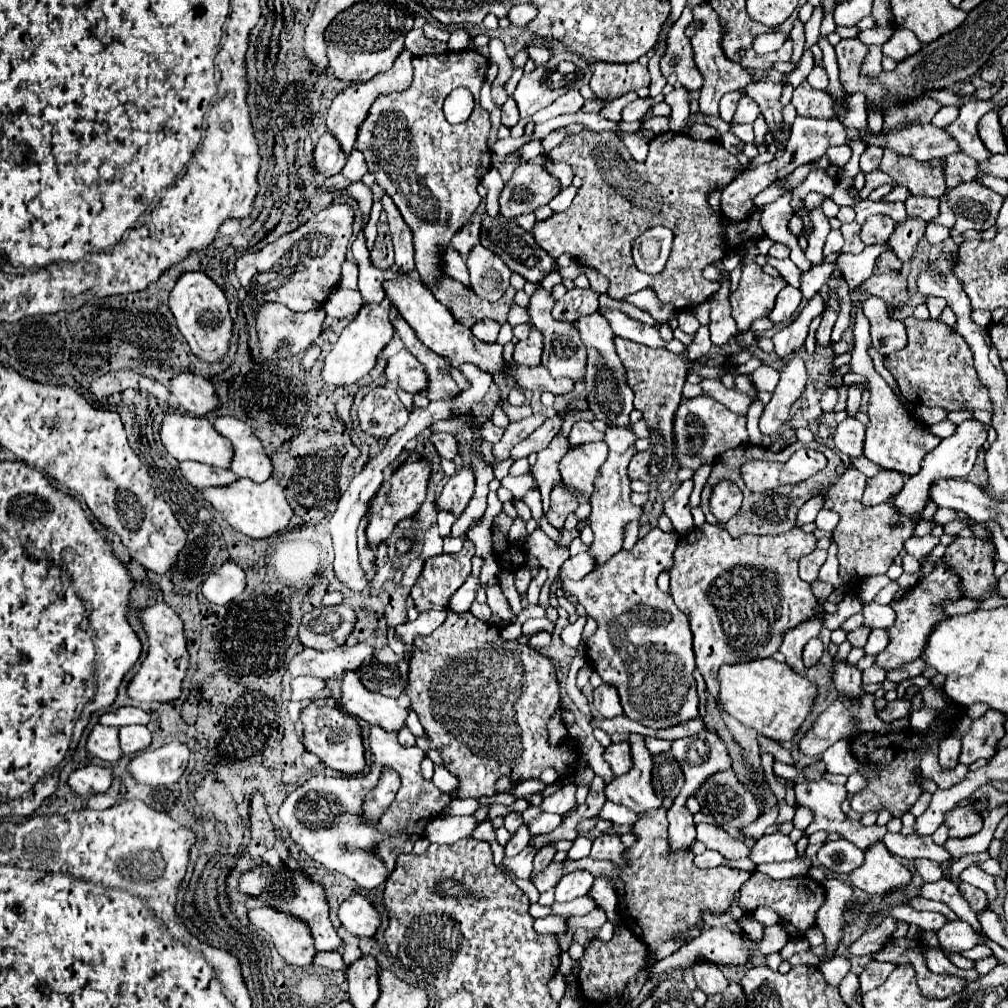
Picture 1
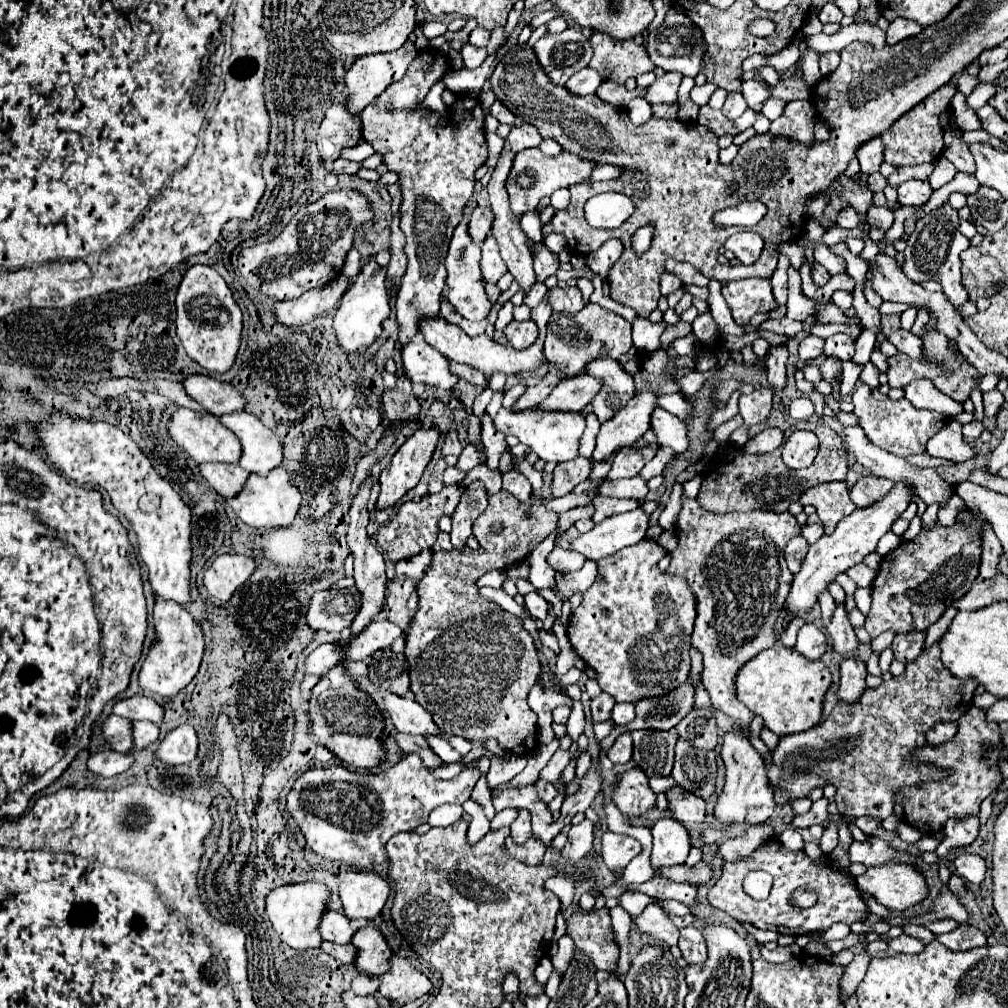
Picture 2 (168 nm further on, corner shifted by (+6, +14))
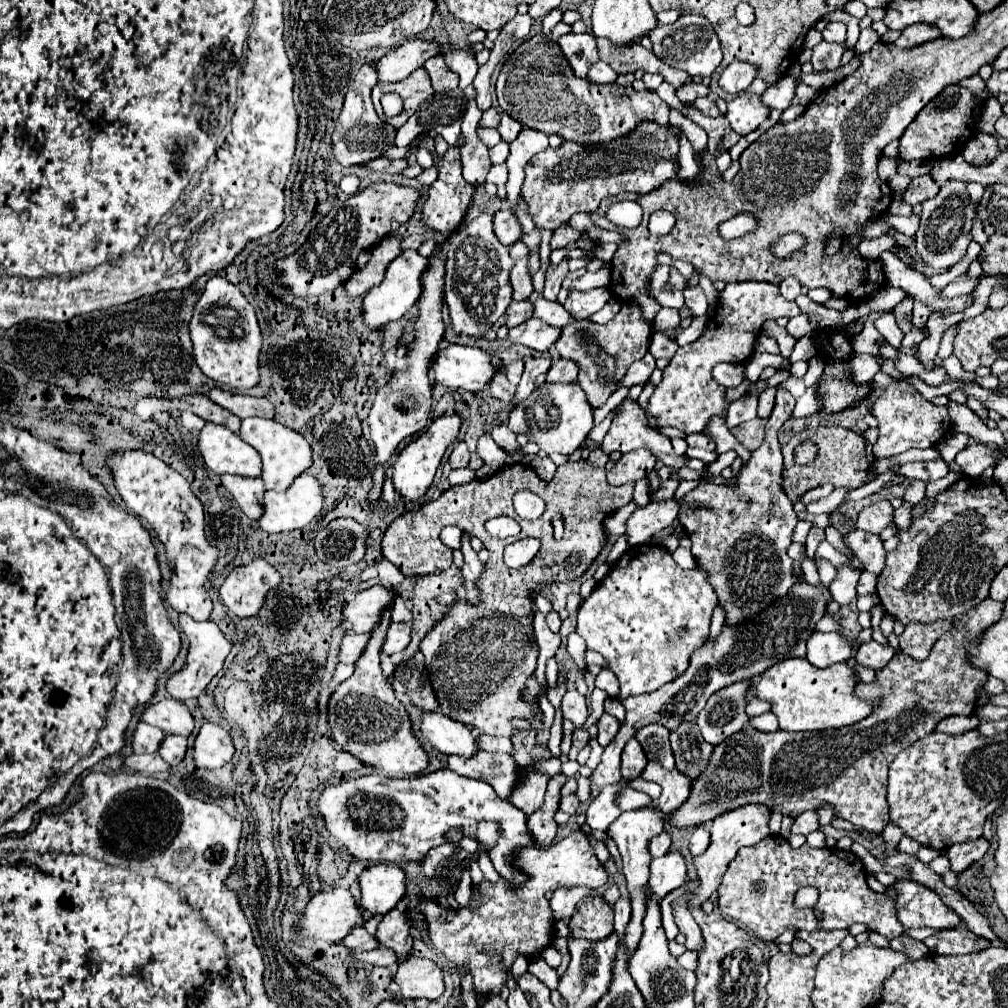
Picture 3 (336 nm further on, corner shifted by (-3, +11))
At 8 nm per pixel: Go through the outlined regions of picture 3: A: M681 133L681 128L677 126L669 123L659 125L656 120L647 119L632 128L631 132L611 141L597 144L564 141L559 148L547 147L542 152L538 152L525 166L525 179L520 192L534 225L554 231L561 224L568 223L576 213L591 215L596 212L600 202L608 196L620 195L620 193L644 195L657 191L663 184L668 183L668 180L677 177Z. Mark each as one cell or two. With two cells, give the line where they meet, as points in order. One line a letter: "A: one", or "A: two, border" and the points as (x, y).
A: one

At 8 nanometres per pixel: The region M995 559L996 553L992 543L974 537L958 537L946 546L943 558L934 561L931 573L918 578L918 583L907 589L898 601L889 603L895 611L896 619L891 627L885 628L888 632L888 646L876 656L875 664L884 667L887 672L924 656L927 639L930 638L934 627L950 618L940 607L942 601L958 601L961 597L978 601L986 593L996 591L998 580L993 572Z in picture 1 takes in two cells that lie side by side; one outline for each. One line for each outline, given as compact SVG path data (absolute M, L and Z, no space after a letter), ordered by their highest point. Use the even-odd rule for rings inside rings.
M958 537L946 546L943 558L960 579L963 597L978 601L986 593L996 591L998 580L993 572L996 553L992 543Z
M945 558L936 559L931 573L918 578L917 582L914 587L907 589L898 601L889 603L895 611L896 619L891 627L885 628L885 631L888 632L888 646L876 656L875 661L875 664L884 667L886 672L924 656L923 651L927 639L930 638L934 627L937 627L937 624L942 623L946 618L950 618L948 613L943 612L940 603L942 601L958 601L963 597L960 579L954 570L946 564Z

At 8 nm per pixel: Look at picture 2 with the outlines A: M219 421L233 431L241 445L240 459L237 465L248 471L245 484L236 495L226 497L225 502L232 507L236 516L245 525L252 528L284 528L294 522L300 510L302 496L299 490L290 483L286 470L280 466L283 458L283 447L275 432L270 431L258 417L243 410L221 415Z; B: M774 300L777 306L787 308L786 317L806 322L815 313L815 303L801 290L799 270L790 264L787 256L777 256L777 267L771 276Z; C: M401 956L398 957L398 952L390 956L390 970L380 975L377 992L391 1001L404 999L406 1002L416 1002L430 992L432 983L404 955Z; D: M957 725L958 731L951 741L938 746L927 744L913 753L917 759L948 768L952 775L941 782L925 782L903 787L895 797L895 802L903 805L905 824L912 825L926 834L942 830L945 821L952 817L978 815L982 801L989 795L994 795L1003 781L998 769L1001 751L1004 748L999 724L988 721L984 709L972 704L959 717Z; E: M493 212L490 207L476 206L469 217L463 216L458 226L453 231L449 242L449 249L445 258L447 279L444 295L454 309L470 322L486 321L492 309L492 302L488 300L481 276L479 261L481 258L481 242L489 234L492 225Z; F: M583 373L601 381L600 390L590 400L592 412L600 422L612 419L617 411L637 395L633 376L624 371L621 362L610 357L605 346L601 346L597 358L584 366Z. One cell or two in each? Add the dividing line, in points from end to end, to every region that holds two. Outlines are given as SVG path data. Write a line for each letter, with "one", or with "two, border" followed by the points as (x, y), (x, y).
A: two, border (279, 466), (272, 468), (265, 475), (254, 472), (248, 473)
B: two, border (790, 265), (786, 268), (788, 296), (785, 305)
C: one
D: one
E: two, border (469, 217), (466, 232), (474, 242), (480, 245)
F: one

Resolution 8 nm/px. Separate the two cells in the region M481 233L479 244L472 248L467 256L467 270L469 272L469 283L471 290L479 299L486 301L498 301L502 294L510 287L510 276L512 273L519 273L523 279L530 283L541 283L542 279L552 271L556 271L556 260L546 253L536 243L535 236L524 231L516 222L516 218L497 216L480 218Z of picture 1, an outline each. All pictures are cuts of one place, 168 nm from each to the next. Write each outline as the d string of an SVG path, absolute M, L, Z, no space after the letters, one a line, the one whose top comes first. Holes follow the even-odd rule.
M486 216L485 218L480 218L480 220L481 233L479 244L498 255L512 272L519 273L524 280L530 281L530 283L540 284L544 277L552 273L552 271L556 271L556 260L536 243L535 236L532 233L524 231L518 225L516 218Z
M481 244L472 248L467 256L467 270L471 290L479 299L498 301L510 287L512 271L504 261Z

